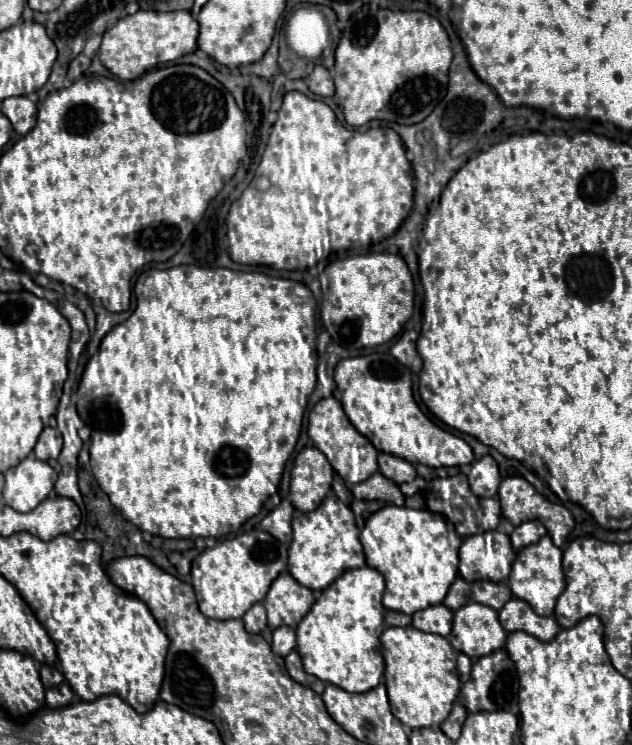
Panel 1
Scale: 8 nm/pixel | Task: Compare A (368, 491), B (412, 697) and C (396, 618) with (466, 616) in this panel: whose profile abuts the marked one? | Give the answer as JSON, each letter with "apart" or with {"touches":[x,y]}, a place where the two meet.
{"A":"apart","B":{"touches":[451,645]},"C":"apart"}

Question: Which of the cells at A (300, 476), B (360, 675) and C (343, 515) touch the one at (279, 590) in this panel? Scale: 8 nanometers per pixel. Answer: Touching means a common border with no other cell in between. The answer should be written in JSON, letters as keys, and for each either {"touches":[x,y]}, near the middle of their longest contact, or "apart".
{"A":"apart","B":{"touches":[307,611]},"C":{"touches":[300,583]}}

